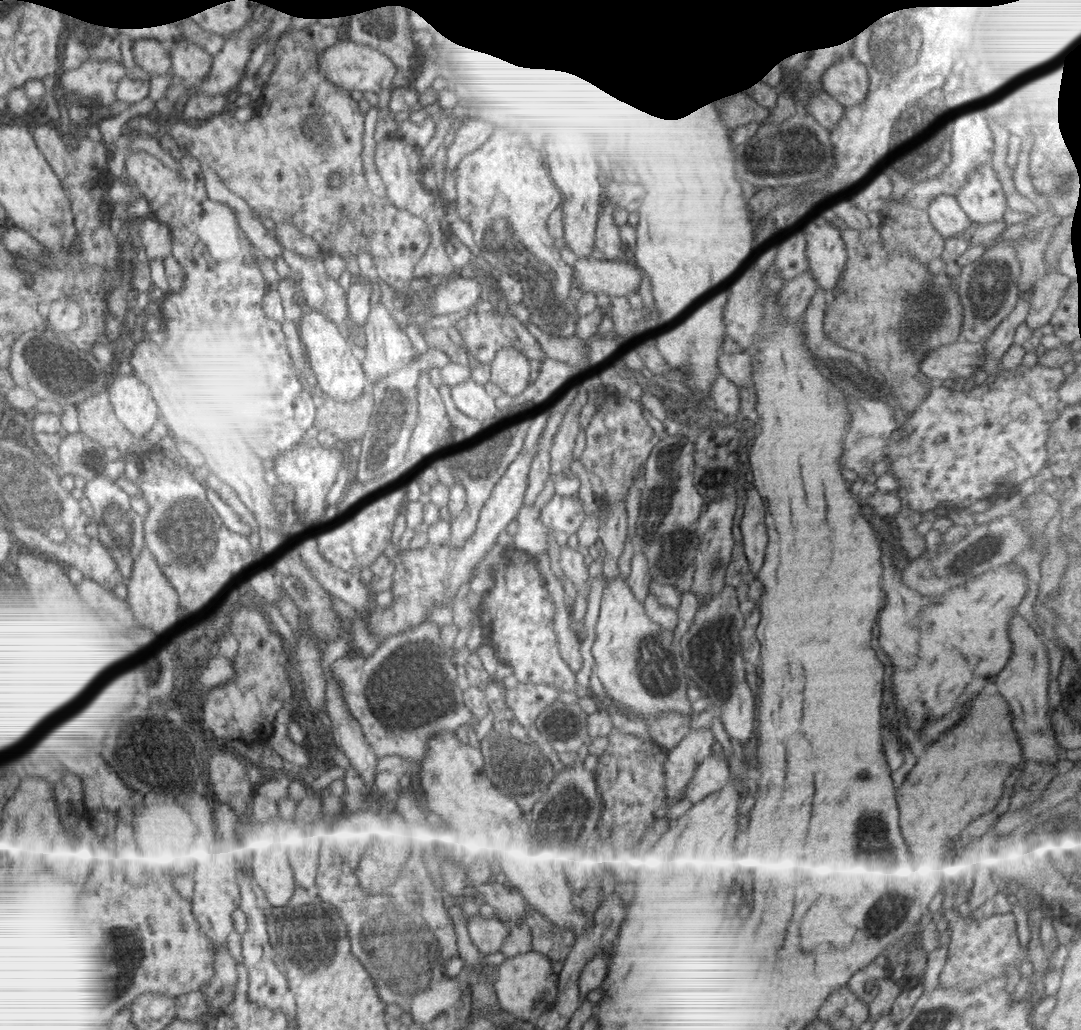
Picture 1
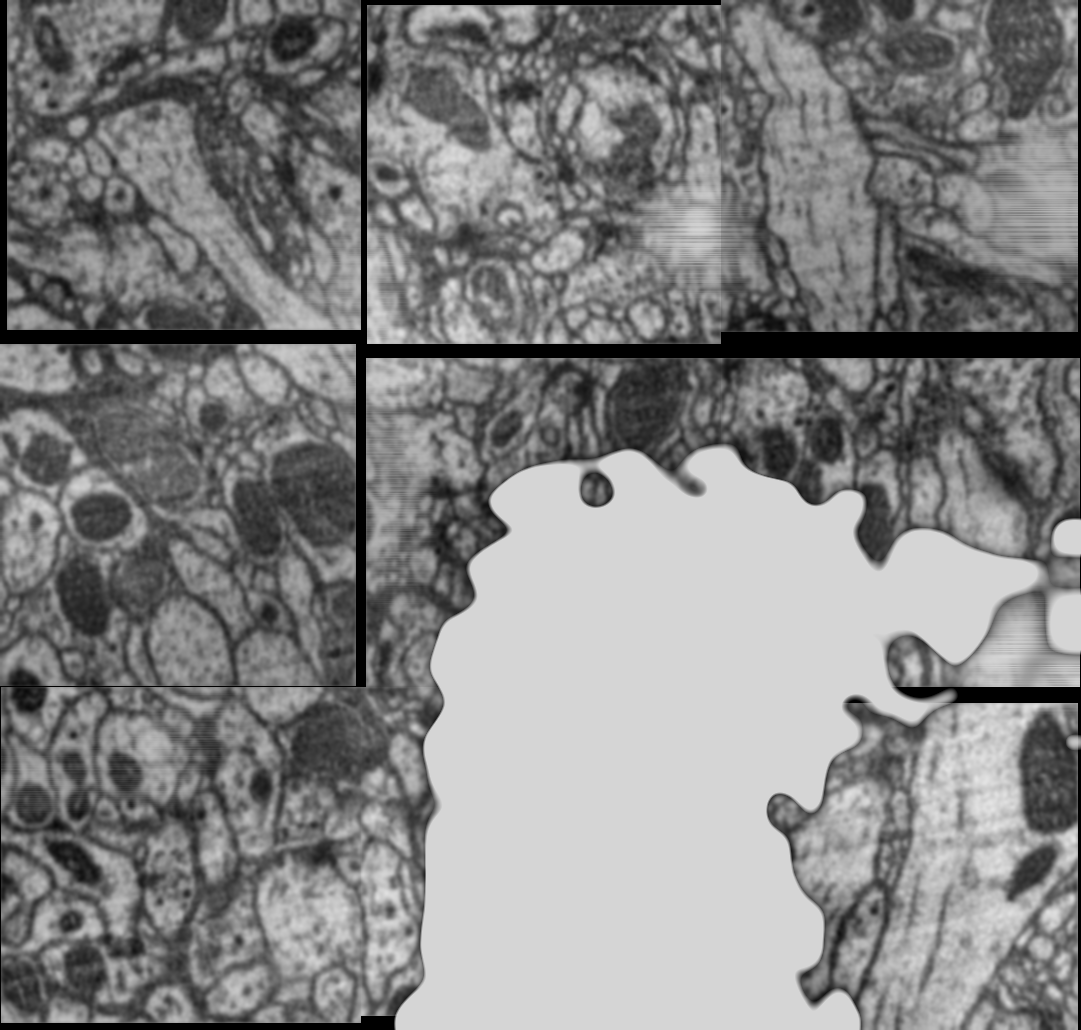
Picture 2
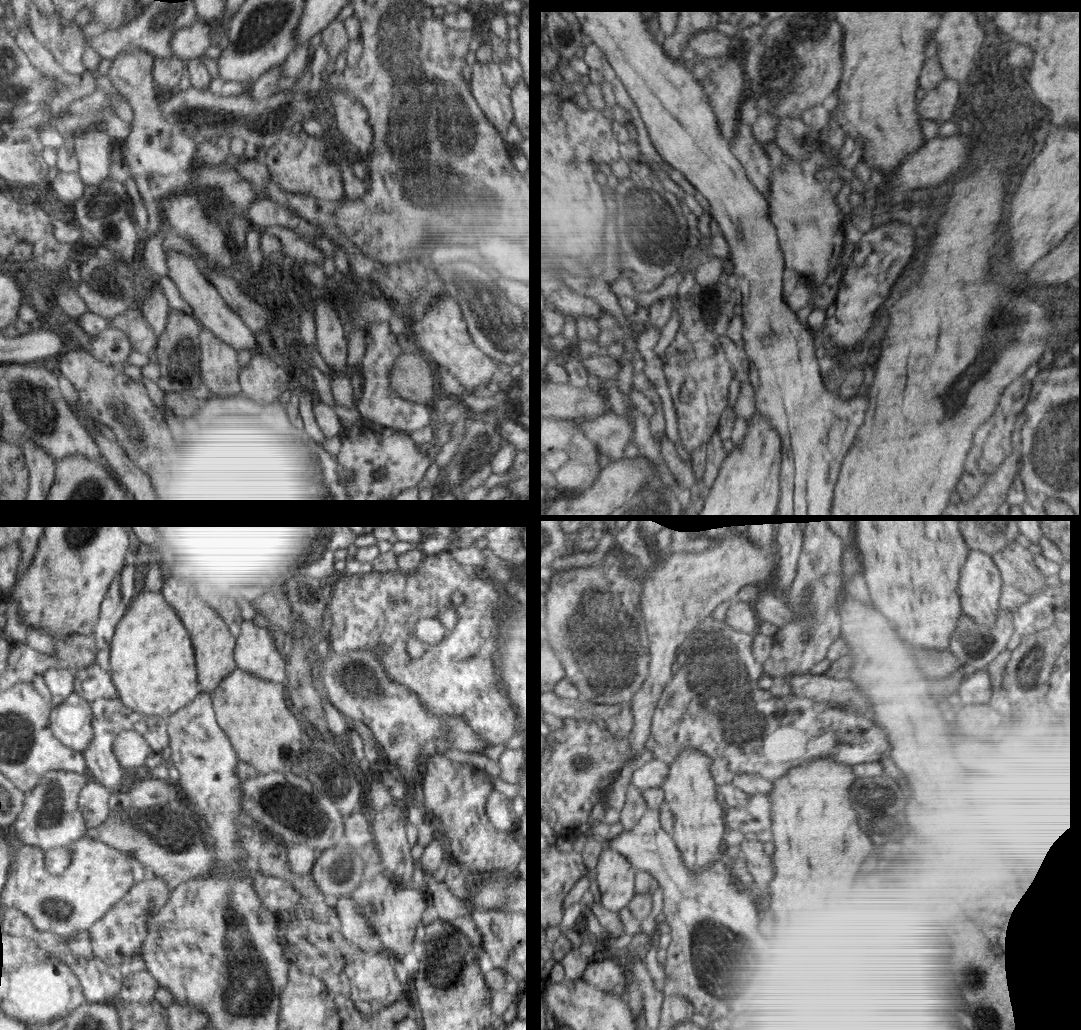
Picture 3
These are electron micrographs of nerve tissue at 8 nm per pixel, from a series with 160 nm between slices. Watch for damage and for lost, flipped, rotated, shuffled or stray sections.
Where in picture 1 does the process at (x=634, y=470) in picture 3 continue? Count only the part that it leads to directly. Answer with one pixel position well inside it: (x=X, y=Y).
(x=526, y=984)

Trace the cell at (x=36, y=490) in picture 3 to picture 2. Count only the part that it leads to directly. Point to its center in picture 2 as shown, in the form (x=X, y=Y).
(x=76, y=609)

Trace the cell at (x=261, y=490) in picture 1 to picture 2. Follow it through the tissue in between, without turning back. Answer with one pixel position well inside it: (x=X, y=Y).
(x=155, y=144)

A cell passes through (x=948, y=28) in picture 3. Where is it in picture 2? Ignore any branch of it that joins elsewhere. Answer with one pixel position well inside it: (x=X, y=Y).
(x=927, y=486)

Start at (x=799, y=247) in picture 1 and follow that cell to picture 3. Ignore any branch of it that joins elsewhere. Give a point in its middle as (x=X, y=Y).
(x=710, y=707)

